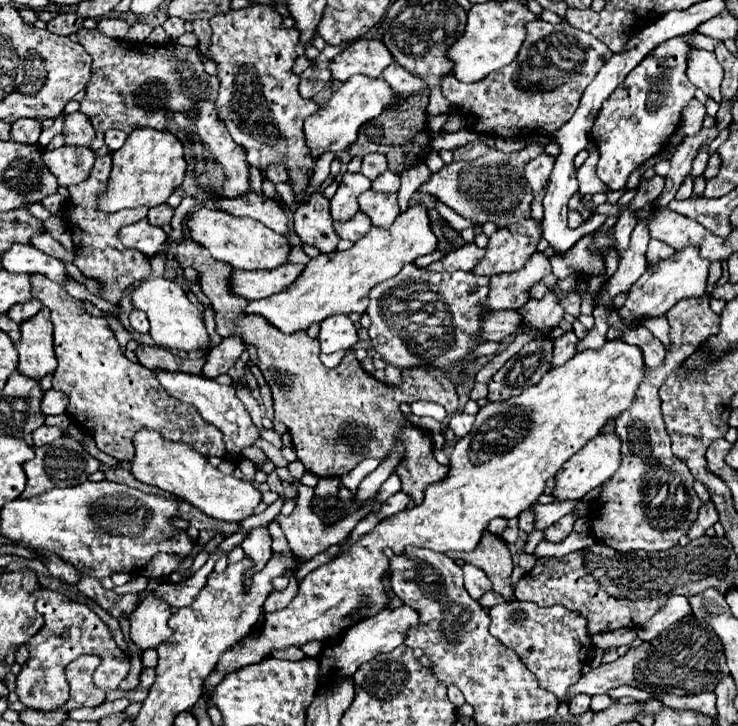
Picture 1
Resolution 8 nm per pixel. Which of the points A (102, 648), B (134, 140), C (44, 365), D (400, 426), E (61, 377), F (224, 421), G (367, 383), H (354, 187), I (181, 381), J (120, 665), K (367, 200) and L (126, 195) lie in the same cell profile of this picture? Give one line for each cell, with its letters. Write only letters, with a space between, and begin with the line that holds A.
A J
B L
C
D G
E
F I
H
K

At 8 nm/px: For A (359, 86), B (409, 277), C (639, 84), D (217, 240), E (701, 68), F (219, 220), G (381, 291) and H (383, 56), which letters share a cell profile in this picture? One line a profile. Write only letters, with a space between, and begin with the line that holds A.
A
B G
C
D F
E
H

